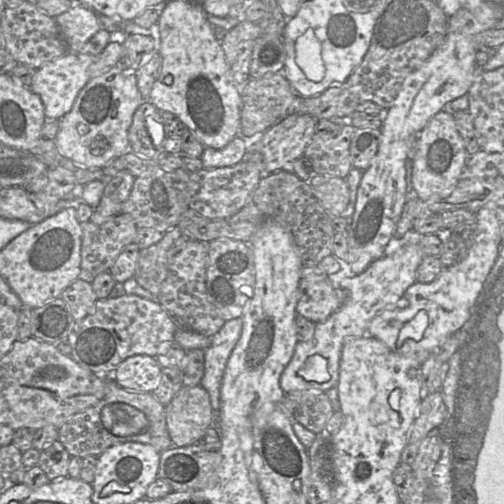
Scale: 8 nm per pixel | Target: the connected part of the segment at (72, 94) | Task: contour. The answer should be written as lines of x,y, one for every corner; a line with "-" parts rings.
111,41
97,57
85,57
85,55
68,50
64,55
38,68
29,87
32,92
40,97
44,106
46,120
59,121
65,116
71,110
79,92
87,82
118,66
121,57
122,46

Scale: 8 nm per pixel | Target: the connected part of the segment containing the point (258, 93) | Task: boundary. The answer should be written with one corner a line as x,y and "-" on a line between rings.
282,72
249,78
241,88
242,135
266,132
288,114
297,93

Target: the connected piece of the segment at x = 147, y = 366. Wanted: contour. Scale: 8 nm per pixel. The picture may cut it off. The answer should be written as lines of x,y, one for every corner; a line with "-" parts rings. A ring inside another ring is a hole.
133,355
117,366
112,380
130,391
153,393
159,385
161,370
155,357

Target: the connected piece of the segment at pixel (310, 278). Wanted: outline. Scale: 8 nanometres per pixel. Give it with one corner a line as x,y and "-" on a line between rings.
318,266
303,267
299,281
296,315
314,324
323,322
339,309
334,288
328,276

